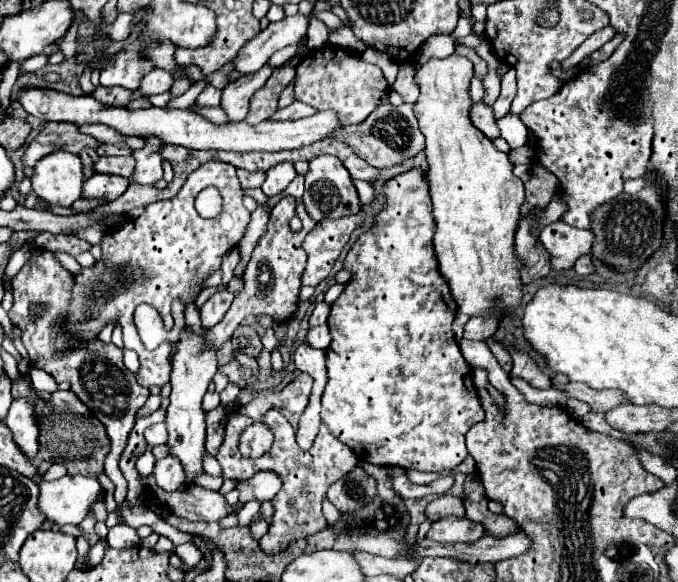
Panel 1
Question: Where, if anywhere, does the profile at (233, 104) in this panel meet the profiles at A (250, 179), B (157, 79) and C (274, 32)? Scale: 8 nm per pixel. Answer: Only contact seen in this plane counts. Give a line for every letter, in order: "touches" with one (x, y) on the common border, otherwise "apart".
A: apart
B: apart
C: touches (253, 72)

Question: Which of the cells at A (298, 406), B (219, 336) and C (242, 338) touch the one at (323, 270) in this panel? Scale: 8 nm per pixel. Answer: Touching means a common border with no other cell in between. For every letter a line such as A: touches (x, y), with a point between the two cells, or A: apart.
A: apart
B: touches (306, 258)
C: apart

